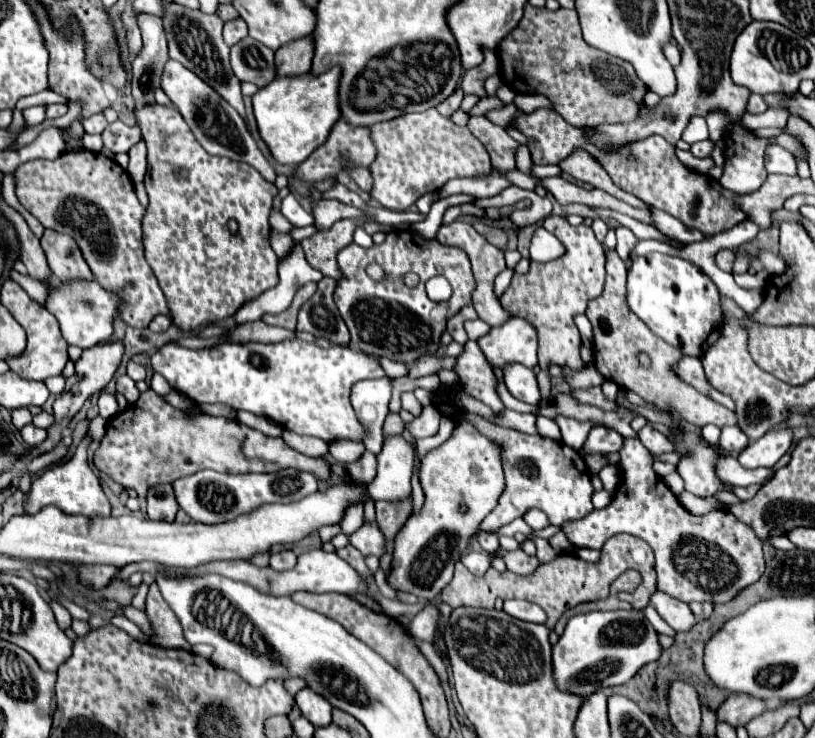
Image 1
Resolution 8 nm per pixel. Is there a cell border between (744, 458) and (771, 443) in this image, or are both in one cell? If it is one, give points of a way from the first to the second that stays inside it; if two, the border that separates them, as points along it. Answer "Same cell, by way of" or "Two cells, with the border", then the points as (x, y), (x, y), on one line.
Same cell, by way of (757, 453)

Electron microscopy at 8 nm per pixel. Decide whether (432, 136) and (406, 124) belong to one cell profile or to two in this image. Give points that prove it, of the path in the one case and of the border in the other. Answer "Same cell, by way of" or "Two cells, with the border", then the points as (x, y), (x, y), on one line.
Same cell, by way of (415, 142)

